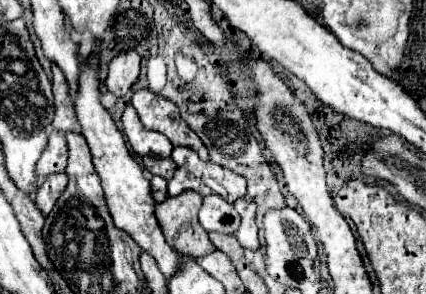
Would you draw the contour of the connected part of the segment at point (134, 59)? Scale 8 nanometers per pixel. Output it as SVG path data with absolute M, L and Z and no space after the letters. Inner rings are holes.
M121 52L109 64L109 74L105 78L105 88L115 96L125 96L139 78L141 56L137 52Z

